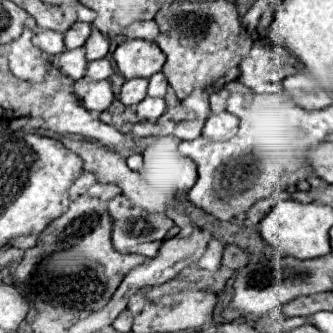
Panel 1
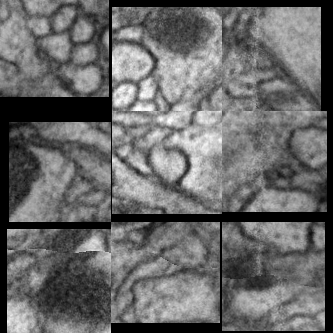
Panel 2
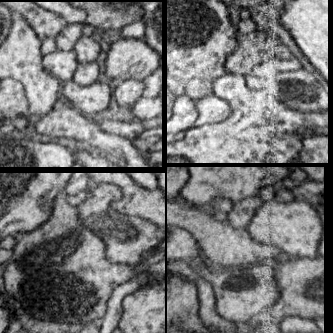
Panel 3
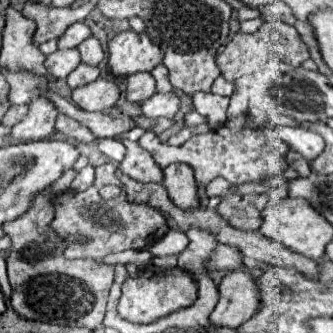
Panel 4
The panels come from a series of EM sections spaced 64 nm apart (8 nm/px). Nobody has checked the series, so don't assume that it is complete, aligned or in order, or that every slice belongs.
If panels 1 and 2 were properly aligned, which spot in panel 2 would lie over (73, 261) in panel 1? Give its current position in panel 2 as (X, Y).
(90, 269)

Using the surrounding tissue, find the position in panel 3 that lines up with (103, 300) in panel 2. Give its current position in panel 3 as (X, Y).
(84, 298)

